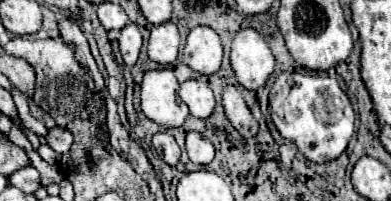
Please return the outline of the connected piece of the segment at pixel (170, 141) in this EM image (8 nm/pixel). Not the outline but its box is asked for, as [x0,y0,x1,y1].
[152,131,180,167]

